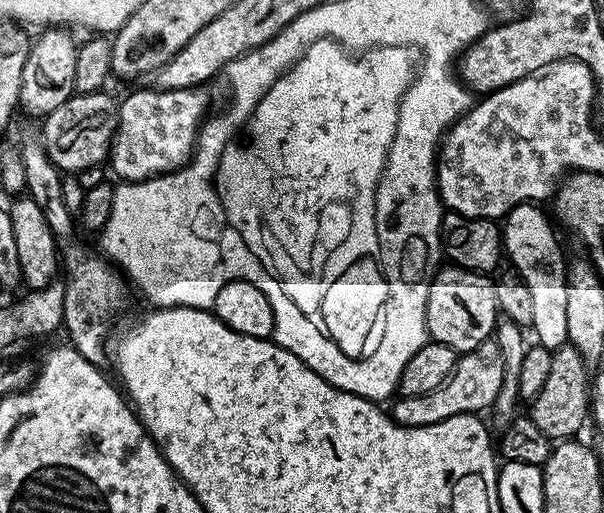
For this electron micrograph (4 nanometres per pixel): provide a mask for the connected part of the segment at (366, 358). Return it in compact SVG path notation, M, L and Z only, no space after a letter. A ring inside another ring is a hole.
M328 37L313 42L270 86L256 109L247 114L245 121L248 122L241 133L236 130L236 125L230 118L209 116L200 127L200 135L188 164L172 173L161 173L159 177L151 177L145 181L120 183L113 188L114 203L110 207L110 219L99 234L99 248L103 256L117 266L135 288L137 285L153 301L153 306L165 309L181 305L191 309L211 310L216 304L218 291L222 291L226 283L254 283L254 287L258 287L266 295L266 299L270 299L270 307L276 316L276 344L298 355L298 359L302 359L306 367L313 369L336 389L356 393L367 401L387 402L399 390L406 363L410 363L410 359L414 359L414 353L430 340L426 307L432 279L442 265L442 202L440 190L436 187L438 157L384 157L384 149L388 149L388 141L392 141L396 97L400 97L404 81L408 81L406 51L380 49L380 53L364 57L353 55L337 40Z

